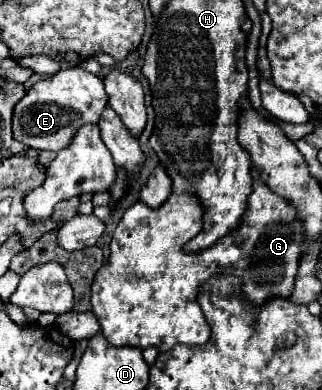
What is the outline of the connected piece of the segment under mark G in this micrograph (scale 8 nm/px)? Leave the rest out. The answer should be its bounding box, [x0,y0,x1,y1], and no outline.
[92,168,304,352]

